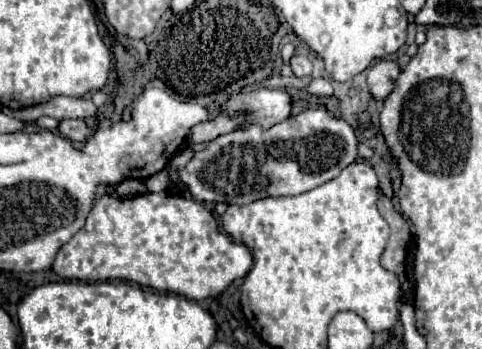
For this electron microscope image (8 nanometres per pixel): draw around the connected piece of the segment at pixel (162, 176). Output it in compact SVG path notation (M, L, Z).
M162 170L162 172L154 174L154 176L150 176L146 184L148 184L148 190L150 190L150 192L166 190L166 188L168 188L168 176L166 176L166 170Z

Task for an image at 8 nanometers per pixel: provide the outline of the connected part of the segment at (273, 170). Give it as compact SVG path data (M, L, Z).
M324 108L302 110L300 114L294 114L284 122L278 122L276 126L270 126L266 130L256 124L246 124L238 126L230 134L218 136L208 144L206 150L200 150L192 156L188 166L180 172L180 178L182 184L186 184L192 196L200 202L248 204L266 196L278 198L278 196L302 194L336 178L348 164L352 164L358 158L356 144L358 142L354 130L346 120L330 116Z

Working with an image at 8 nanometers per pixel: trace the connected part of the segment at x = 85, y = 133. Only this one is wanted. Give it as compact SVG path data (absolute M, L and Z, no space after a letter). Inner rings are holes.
M62 120L58 126L58 132L72 142L84 142L90 136L90 128L84 120Z

